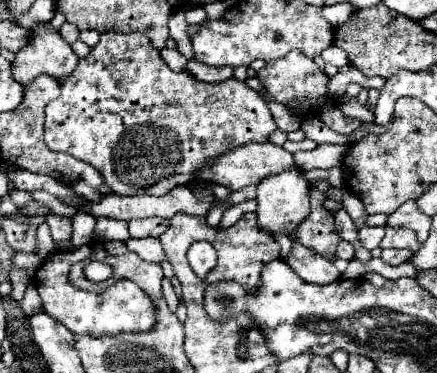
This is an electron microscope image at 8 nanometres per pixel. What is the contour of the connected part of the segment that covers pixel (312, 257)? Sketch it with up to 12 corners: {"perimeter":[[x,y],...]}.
{"perimeter":[[301,244],[287,256],[289,266],[313,284],[337,282],[331,258]]}

